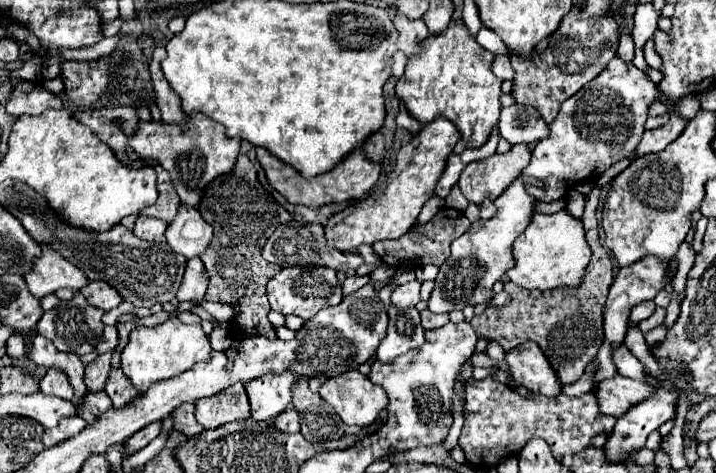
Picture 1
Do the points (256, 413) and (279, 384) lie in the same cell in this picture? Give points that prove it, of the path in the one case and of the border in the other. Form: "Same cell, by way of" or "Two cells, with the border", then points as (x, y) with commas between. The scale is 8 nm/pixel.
Same cell, by way of (285, 399)

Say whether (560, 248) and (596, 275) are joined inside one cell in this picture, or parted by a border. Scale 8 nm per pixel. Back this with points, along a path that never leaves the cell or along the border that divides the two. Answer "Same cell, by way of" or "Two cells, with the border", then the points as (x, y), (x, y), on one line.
Two cells, with the border (550, 290), (563, 287), (579, 287), (579, 283), (585, 277), (587, 265), (591, 262), (593, 252), (586, 240), (582, 218)

